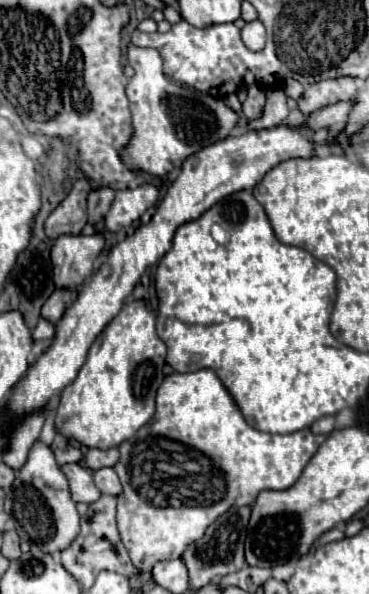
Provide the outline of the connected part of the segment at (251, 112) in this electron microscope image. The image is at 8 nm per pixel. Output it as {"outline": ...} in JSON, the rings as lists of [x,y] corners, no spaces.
{"outline":[[[253,84],[248,88],[248,95],[245,102],[242,104],[243,114],[248,119],[258,119],[262,116],[263,108],[266,103],[265,90],[259,87],[259,84]]]}

